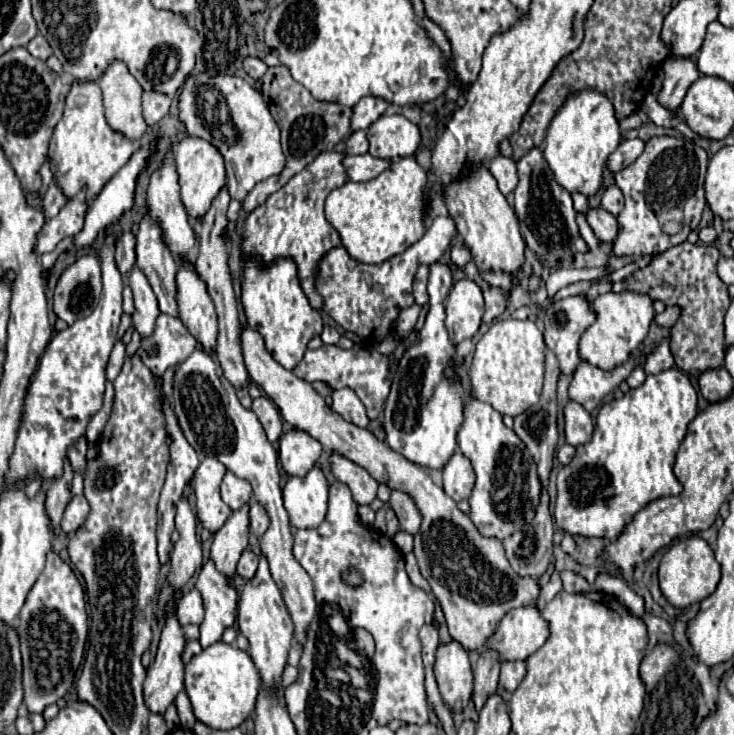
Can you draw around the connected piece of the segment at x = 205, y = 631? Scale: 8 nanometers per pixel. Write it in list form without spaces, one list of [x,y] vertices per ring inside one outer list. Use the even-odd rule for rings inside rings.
[[[208,560],[196,580],[196,588],[202,594],[206,618],[200,624],[200,644],[208,648],[222,640],[222,632],[236,622],[236,604],[238,594],[228,586],[226,576],[220,574],[212,560]]]

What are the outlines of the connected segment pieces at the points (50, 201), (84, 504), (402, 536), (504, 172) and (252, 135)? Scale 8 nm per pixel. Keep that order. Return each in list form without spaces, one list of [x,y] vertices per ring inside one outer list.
[[[56,182],[50,184],[46,196],[44,196],[44,204],[42,204],[42,212],[44,212],[44,218],[50,220],[52,216],[56,216],[56,212],[60,212],[60,208],[66,204],[66,198],[62,196],[62,192],[58,190]]]
[[[84,494],[74,495],[74,498],[70,500],[70,504],[66,506],[66,512],[64,512],[64,518],[62,518],[62,530],[66,534],[74,534],[80,524],[84,524],[84,520],[88,518],[88,500],[84,500]]]
[[[396,532],[394,534],[394,544],[400,548],[402,554],[412,552],[412,536],[406,534],[406,532]]]
[[[496,156],[490,164],[490,172],[498,182],[498,188],[504,196],[508,196],[516,184],[518,184],[518,176],[516,176],[516,164],[512,158],[504,158],[504,156]]]
[[[188,76],[180,90],[180,120],[186,124],[188,134],[208,140],[224,156],[230,198],[242,202],[258,182],[280,176],[286,168],[278,124],[264,104],[262,94],[238,76]]]

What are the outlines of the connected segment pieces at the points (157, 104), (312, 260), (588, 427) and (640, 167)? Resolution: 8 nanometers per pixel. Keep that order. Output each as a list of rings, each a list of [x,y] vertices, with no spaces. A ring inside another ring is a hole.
[[[144,92],[142,96],[142,112],[148,126],[154,126],[160,118],[164,118],[170,110],[170,98],[158,92]]]
[[[322,152],[312,164],[308,164],[302,172],[298,172],[286,186],[282,186],[278,192],[274,192],[262,206],[258,206],[254,212],[248,214],[244,222],[244,234],[242,234],[242,260],[252,260],[254,264],[272,266],[280,258],[290,258],[296,262],[298,268],[298,280],[308,296],[308,302],[312,308],[322,310],[322,296],[316,290],[316,268],[320,266],[320,260],[324,258],[324,252],[328,248],[342,246],[340,236],[336,228],[326,220],[324,212],[324,200],[326,196],[348,182],[348,176],[342,166],[344,154],[336,152]]]
[[[570,400],[564,408],[564,418],[566,418],[566,442],[568,444],[578,446],[592,438],[594,424],[590,418],[590,412],[582,404]]]
[[[674,136],[650,138],[636,162],[614,176],[616,186],[624,194],[624,208],[616,216],[620,230],[612,244],[612,254],[642,256],[666,252],[668,248],[682,244],[702,220],[702,210],[706,206],[706,166],[708,156],[700,146]]]

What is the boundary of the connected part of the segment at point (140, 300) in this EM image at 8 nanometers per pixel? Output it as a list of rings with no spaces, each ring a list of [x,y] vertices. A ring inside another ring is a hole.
[[[136,266],[128,276],[128,284],[134,292],[134,306],[136,306],[132,314],[134,328],[140,332],[140,336],[150,336],[154,330],[154,320],[160,314],[160,310],[156,308],[156,294],[152,292],[152,286],[148,284],[144,272],[140,272],[140,268]]]

